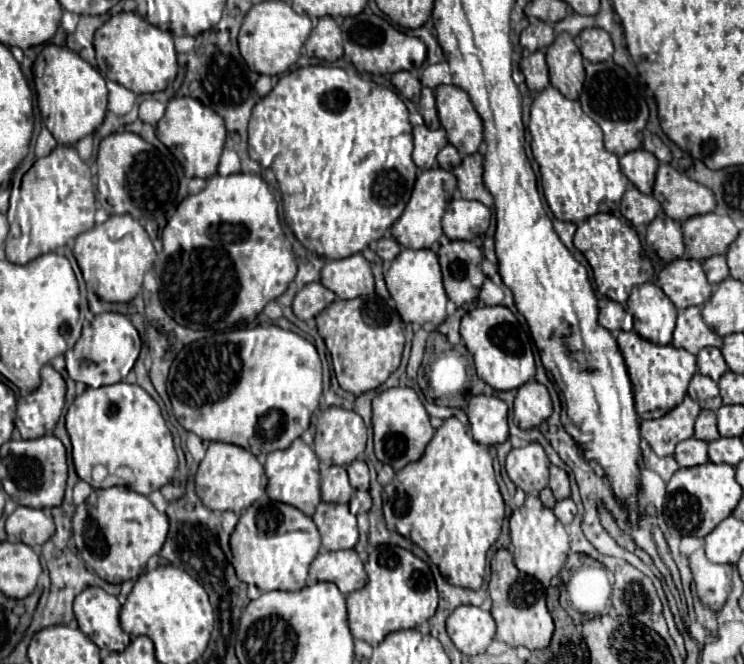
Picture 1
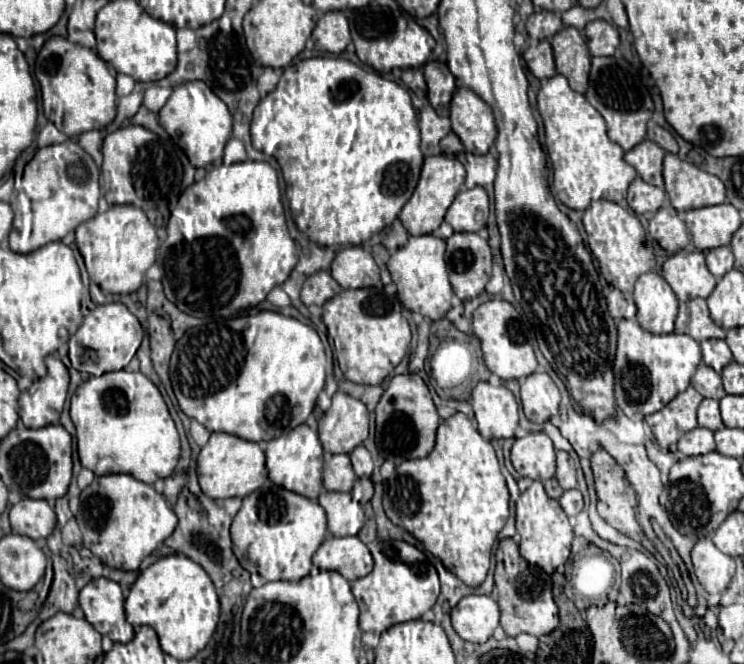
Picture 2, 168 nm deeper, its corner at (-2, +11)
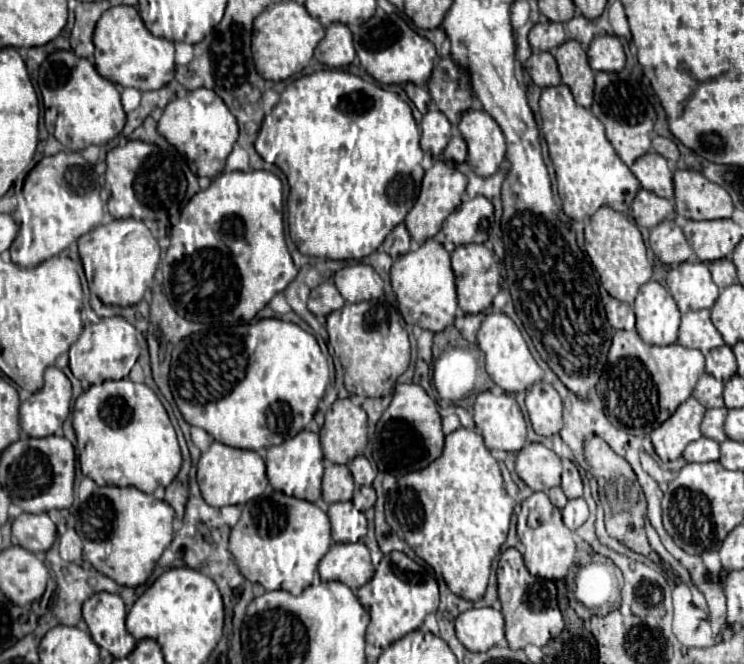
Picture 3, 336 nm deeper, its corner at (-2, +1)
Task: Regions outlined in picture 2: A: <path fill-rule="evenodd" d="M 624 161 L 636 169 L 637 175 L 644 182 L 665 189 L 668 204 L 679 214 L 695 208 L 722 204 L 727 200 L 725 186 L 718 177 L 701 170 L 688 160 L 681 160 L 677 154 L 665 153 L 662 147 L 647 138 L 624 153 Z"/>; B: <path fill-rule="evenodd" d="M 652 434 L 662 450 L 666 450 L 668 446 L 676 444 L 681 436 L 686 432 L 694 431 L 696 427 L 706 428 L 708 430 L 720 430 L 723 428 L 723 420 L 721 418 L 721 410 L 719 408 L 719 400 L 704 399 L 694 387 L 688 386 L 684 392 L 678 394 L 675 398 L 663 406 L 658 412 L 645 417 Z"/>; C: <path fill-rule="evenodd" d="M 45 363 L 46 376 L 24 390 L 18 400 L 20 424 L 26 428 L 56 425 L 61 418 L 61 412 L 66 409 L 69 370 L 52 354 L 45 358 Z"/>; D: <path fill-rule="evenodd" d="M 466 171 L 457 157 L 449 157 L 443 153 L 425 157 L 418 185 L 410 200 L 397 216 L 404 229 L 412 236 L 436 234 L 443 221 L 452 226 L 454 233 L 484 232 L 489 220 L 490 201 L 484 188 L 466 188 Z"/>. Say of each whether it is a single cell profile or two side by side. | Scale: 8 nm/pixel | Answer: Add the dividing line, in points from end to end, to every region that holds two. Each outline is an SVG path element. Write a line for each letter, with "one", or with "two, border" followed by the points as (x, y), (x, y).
A: two, border (665, 153), (661, 171), (663, 187)
B: two, border (705, 399), (696, 410), (697, 424), (699, 426)
C: one
D: two, border (463, 185), (447, 207), (444, 214), (445, 220)

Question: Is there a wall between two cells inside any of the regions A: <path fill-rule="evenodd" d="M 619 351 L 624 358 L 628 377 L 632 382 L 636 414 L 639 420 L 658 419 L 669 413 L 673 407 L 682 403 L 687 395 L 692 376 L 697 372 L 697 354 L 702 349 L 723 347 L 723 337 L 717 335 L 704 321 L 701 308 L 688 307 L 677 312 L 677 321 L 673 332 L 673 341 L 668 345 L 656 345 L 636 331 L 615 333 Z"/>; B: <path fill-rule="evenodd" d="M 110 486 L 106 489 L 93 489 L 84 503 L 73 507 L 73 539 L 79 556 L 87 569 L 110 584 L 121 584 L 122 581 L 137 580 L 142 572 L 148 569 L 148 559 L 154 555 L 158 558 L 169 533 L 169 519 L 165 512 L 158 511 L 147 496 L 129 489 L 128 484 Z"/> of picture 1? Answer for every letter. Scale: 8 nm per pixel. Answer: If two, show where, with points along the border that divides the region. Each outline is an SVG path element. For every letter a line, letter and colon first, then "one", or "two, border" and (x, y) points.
A: two, border (670, 344), (684, 348), (696, 355)
B: one

